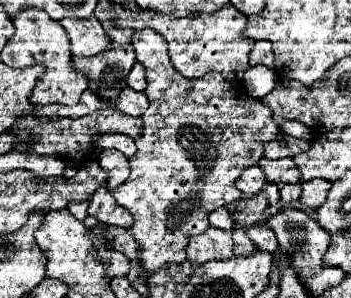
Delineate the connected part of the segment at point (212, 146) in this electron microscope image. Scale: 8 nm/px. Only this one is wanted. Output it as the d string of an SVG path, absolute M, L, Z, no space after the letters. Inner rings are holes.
M139 30L133 34L133 48L137 52L137 60L145 66L147 70L147 98L149 98L149 108L145 110L145 114L141 116L143 120L143 134L139 138L135 138L135 144L137 144L137 152L129 158L129 168L131 168L131 174L129 178L113 192L117 204L123 204L131 216L133 216L133 226L131 226L131 236L135 238L137 242L137 258L139 258L139 266L141 266L141 276L145 278L145 282L157 272L161 270L163 266L171 266L171 264L183 264L185 262L185 246L187 246L187 240L191 238L191 234L199 234L199 232L205 232L209 228L209 220L207 216L215 210L215 208L221 208L221 206L229 206L237 200L241 200L241 192L235 188L235 180L241 176L241 172L245 168L249 168L251 164L257 164L261 158L263 158L263 140L275 140L275 136L279 136L279 128L271 116L271 108L267 108L261 100L255 100L247 94L245 88L239 88L235 84L231 84L229 80L223 78L223 74L219 72L211 72L211 74L205 74L201 78L185 78L181 76L177 70L173 70L173 64L169 60L169 52L167 52L167 42L163 40L163 36L155 30Z

